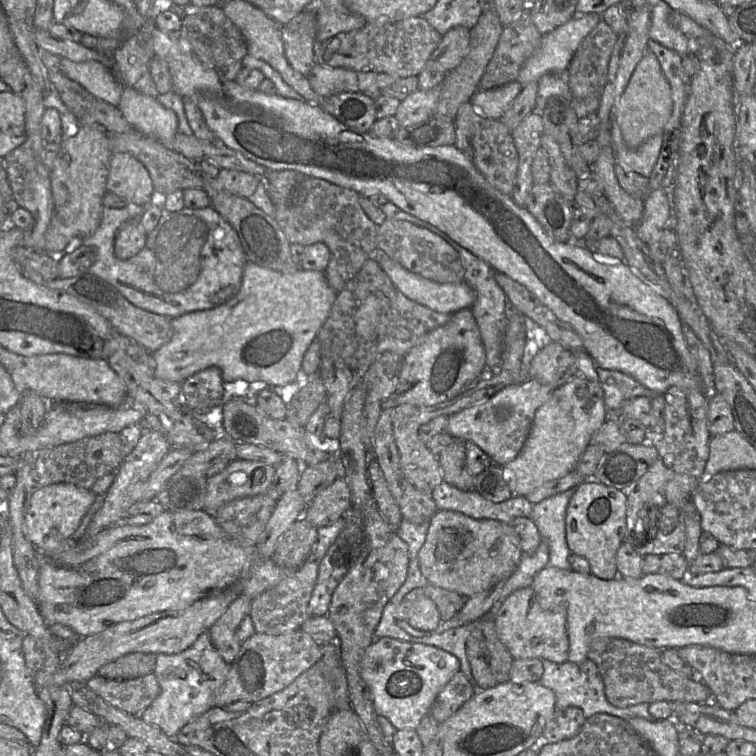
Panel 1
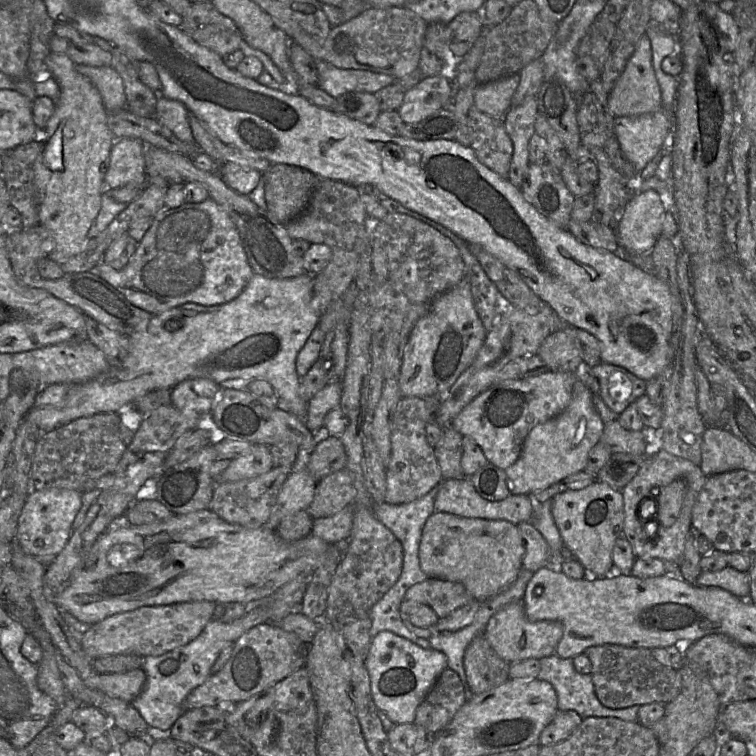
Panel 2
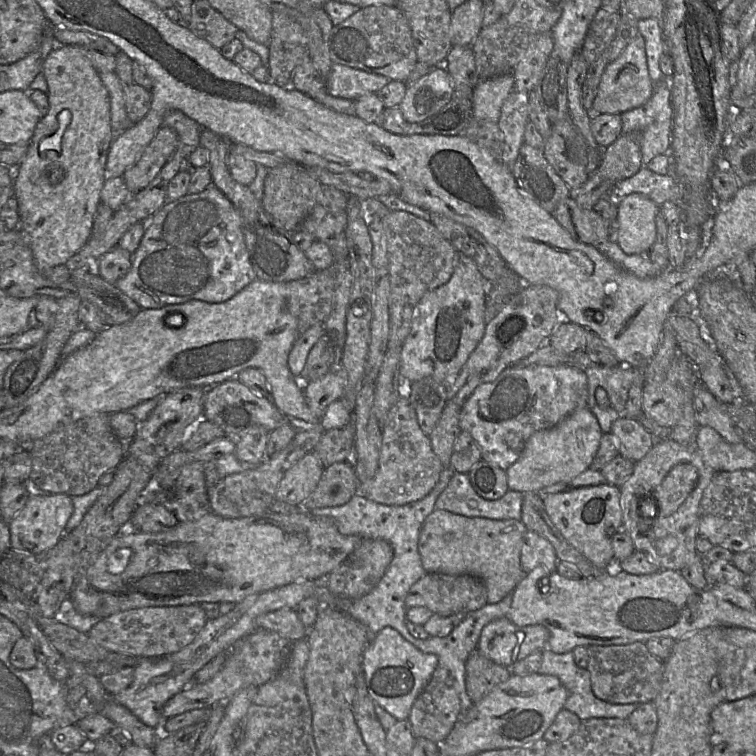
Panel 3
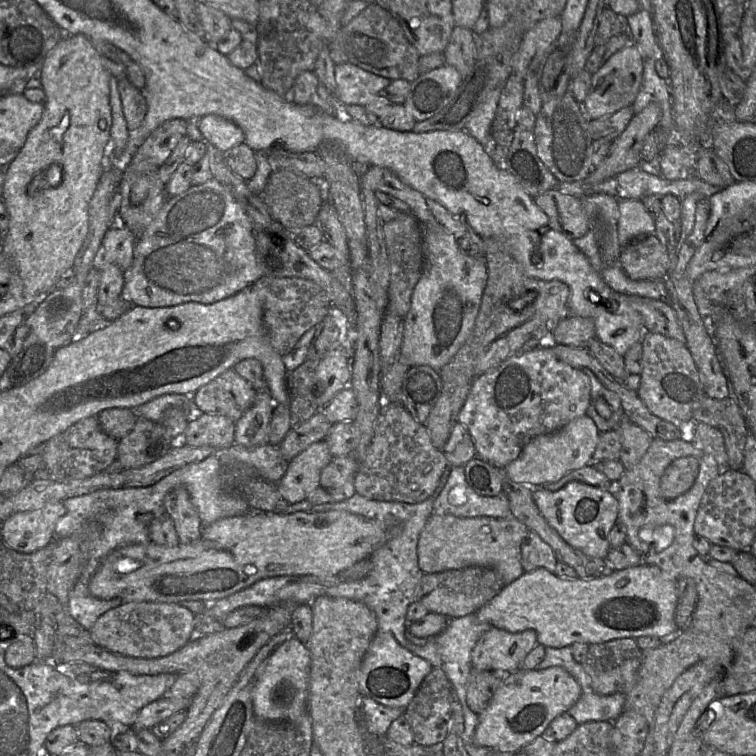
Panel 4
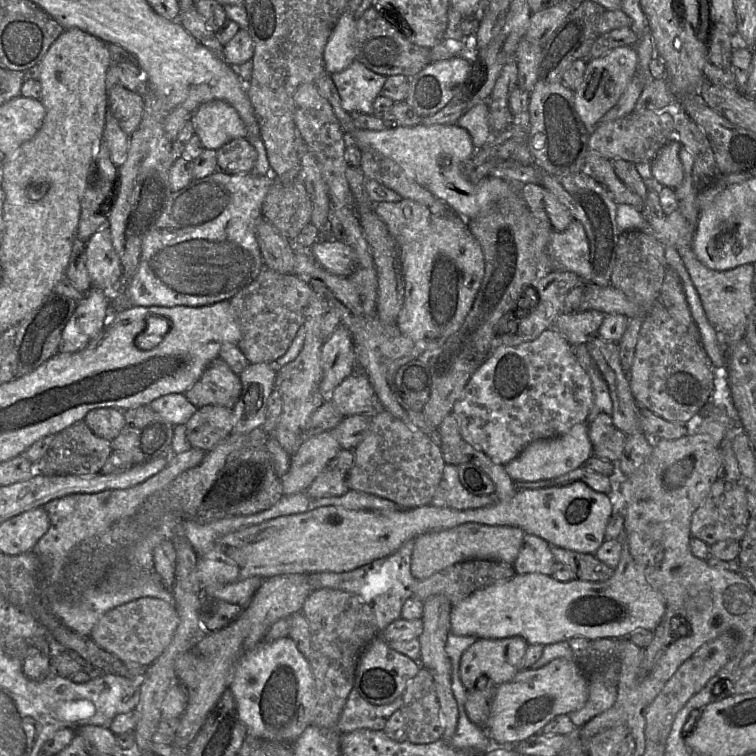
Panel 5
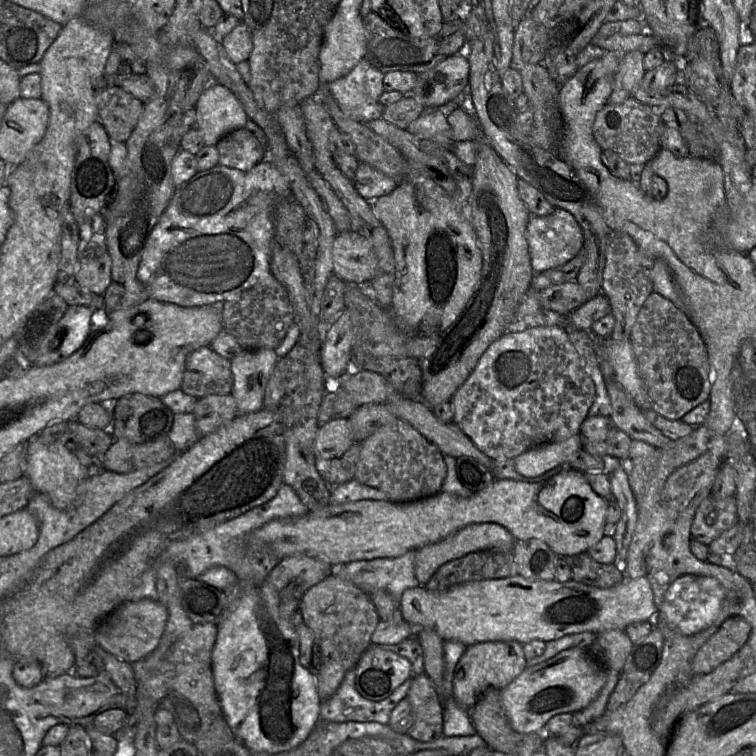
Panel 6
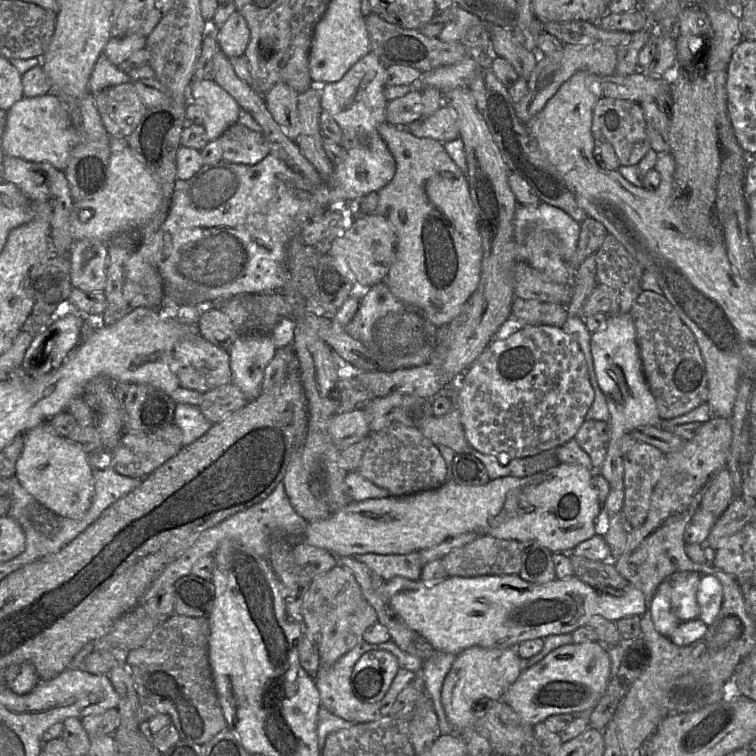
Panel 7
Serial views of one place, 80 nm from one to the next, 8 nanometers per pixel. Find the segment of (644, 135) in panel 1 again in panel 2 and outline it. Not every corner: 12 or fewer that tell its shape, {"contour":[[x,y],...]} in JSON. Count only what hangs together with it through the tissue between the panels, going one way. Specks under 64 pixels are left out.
{"contour":[[639,39],[610,91],[614,117],[663,107],[651,44]]}

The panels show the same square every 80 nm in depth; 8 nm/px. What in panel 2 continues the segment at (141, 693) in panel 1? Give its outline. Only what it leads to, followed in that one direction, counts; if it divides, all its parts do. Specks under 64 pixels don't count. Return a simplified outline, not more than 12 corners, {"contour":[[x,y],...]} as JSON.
{"contour":[[142,669],[99,675],[100,690],[131,703],[143,690]]}

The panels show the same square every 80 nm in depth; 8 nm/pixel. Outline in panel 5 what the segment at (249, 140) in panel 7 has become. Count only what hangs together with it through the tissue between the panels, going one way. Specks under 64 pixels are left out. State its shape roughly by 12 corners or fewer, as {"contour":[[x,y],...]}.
{"contour":[[247,137],[217,150],[218,170],[250,173],[257,151]]}

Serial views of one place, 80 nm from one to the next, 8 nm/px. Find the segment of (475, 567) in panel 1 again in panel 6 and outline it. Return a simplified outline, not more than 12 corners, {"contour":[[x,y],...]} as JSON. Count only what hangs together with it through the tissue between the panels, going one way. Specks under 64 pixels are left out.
{"contour":[[497,523],[469,524],[417,549],[424,585],[443,564],[482,550],[513,551]]}

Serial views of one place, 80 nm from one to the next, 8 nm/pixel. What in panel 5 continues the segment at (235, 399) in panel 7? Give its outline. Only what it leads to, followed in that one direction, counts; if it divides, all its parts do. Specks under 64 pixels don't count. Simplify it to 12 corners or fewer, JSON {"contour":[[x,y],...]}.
{"contour":[[197,409],[186,424],[192,448],[213,449],[234,427],[233,409]]}

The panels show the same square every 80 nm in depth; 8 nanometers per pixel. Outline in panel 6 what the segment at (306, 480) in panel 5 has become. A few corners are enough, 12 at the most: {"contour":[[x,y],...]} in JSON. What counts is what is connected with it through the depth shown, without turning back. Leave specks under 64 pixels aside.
{"contour":[[349,418],[319,426],[316,460],[340,457],[354,444]]}

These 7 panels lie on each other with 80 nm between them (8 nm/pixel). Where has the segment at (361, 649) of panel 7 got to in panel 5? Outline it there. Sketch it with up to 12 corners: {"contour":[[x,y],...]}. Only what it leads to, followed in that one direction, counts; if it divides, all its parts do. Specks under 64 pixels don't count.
{"contour":[[352,688],[336,729],[384,730],[403,697],[374,704]]}

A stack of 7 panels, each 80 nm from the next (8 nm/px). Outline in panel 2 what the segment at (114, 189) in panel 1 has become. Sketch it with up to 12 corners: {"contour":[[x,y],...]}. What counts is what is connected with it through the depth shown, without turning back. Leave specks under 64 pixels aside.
{"contour":[[115,140],[105,188],[147,184],[143,141]]}

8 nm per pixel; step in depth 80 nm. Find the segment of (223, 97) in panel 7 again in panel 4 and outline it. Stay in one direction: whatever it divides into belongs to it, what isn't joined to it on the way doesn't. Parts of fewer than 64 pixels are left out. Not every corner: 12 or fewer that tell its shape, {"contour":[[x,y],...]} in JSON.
{"contour":[[218,115],[199,118],[203,141],[224,152],[244,142],[235,123]]}

